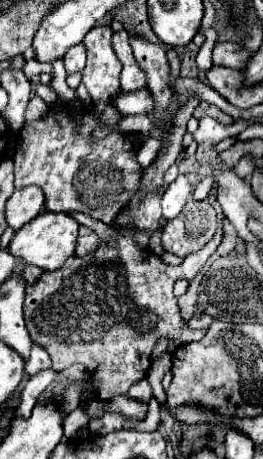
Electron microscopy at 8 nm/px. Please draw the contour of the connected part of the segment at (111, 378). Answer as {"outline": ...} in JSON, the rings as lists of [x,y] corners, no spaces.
{"outline":[[[217,204],[215,208],[218,217],[218,226],[212,240],[198,252],[190,254],[190,262],[184,262],[178,268],[172,268],[164,264],[154,252],[140,250],[136,242],[130,236],[116,236],[110,240],[104,240],[104,244],[84,258],[68,258],[62,268],[54,272],[42,274],[40,282],[34,286],[26,286],[26,302],[24,302],[24,320],[26,328],[30,332],[32,342],[46,348],[46,352],[52,358],[52,370],[60,372],[72,364],[84,364],[90,372],[92,380],[98,384],[98,398],[104,402],[110,402],[114,396],[126,394],[128,388],[142,380],[146,376],[146,370],[150,368],[150,358],[154,346],[166,338],[172,346],[190,344],[194,340],[200,340],[206,330],[192,330],[180,314],[180,306],[176,302],[176,296],[172,294],[174,282],[182,278],[182,274],[198,274],[198,270],[206,264],[206,260],[216,252],[216,248],[222,242],[224,236],[222,220],[224,218],[222,208]]]}

